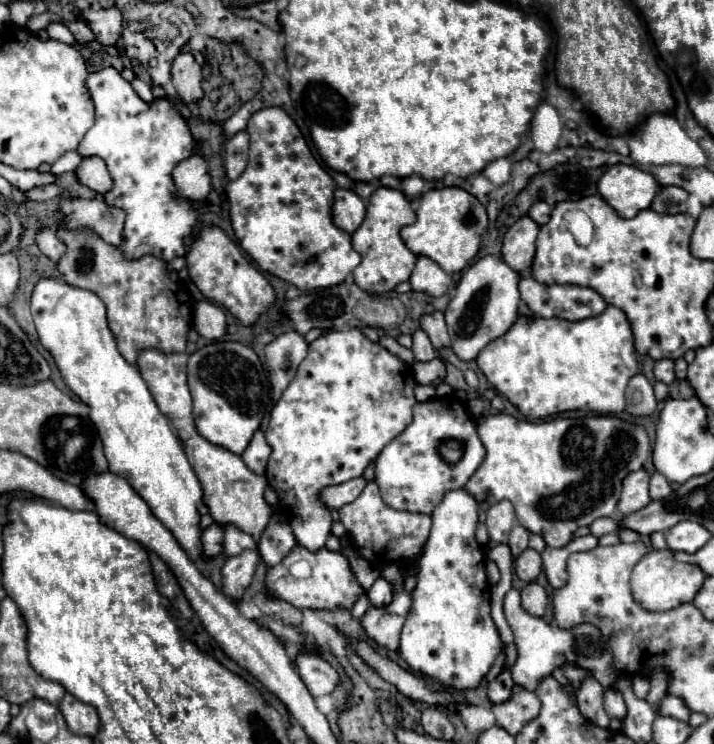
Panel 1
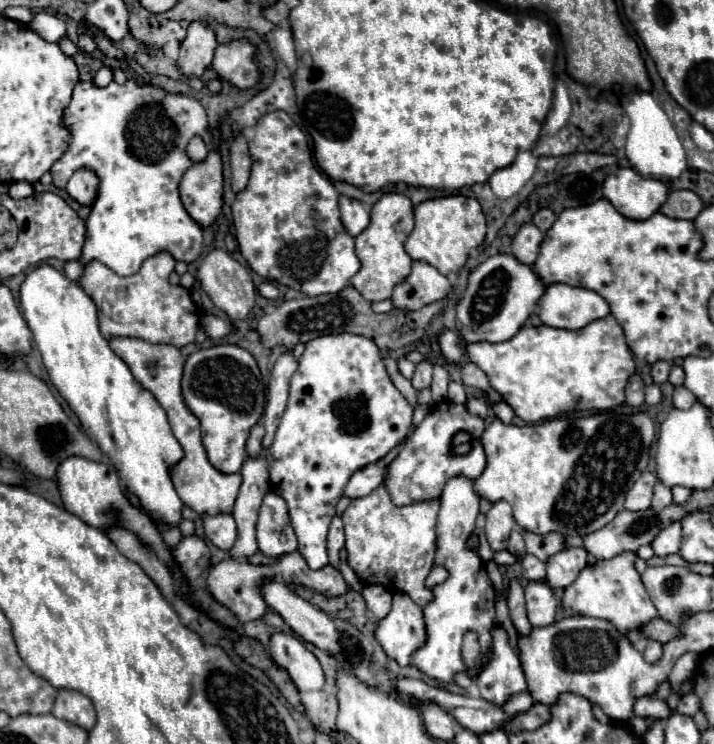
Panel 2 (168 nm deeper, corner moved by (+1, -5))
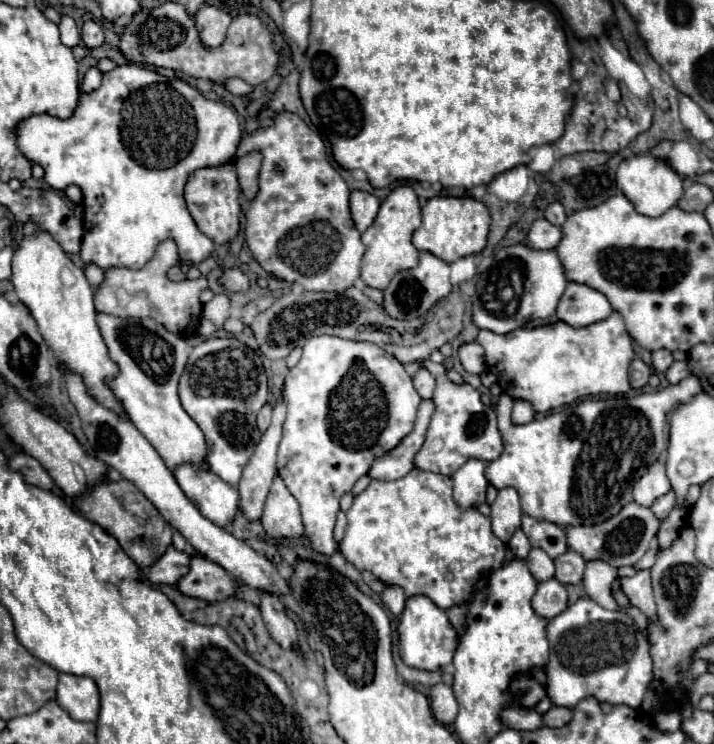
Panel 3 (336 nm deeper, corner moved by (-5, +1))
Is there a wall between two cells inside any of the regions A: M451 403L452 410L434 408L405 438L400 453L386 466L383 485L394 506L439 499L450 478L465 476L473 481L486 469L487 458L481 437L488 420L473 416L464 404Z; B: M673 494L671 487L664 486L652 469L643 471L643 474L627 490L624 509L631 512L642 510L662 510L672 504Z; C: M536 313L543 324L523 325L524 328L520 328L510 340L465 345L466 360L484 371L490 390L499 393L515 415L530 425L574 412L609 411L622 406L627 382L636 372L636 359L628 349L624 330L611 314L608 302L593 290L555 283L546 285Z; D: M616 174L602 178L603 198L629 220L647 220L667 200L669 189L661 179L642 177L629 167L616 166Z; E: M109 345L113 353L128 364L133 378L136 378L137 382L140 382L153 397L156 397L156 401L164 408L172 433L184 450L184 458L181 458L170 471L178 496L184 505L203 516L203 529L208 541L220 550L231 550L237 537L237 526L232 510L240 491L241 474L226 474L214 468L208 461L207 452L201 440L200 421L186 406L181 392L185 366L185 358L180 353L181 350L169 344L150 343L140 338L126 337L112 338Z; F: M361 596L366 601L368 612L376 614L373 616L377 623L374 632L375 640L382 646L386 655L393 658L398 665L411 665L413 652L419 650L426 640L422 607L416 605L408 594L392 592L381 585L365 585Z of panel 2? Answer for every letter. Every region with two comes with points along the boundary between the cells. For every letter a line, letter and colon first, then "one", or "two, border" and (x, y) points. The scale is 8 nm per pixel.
A: one
B: two, border (657, 479), (652, 488), (651, 507)
C: two, border (610, 313), (590, 321), (578, 329), (566, 329), (543, 324)
D: one
E: two, border (231, 513), (216, 514), (202, 515)
F: two, border (392, 592), (390, 609), (385, 615), (376, 620)

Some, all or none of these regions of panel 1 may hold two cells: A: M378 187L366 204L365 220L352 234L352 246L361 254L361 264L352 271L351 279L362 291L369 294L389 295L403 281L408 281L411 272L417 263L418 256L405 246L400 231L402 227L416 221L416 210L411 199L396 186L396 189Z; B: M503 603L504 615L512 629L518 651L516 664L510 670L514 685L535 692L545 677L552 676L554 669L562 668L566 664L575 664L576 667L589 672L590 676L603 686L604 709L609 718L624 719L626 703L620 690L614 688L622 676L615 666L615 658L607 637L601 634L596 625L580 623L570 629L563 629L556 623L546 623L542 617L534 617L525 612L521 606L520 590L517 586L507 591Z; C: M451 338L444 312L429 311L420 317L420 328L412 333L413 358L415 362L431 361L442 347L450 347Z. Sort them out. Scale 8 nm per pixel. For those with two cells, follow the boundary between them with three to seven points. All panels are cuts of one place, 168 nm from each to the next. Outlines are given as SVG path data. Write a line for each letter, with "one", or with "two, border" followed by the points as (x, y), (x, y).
A: one
B: one
C: two, border (419, 329), (425, 333), (436, 351)

